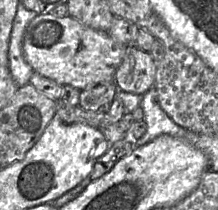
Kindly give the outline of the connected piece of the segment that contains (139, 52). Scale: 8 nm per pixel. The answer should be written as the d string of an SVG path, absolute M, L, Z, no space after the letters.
M129 44L116 70L115 83L118 90L143 96L155 86L156 70L157 64L150 53Z

